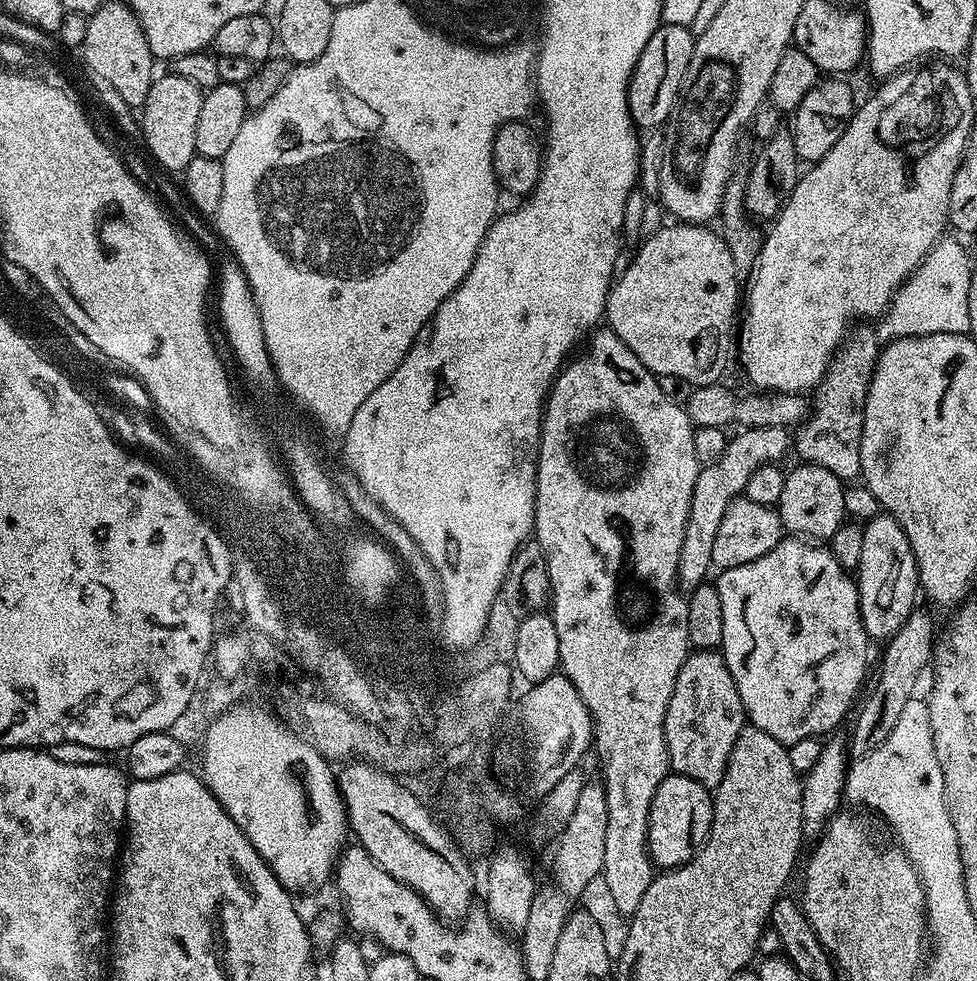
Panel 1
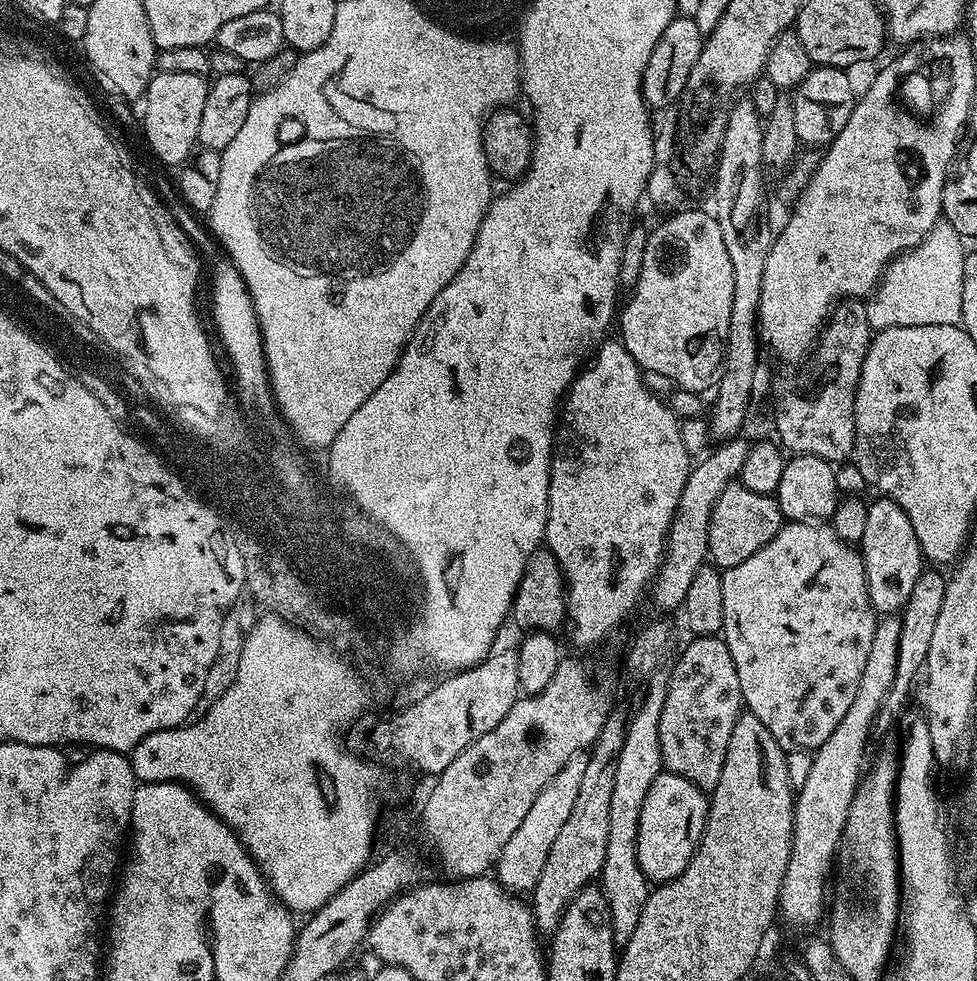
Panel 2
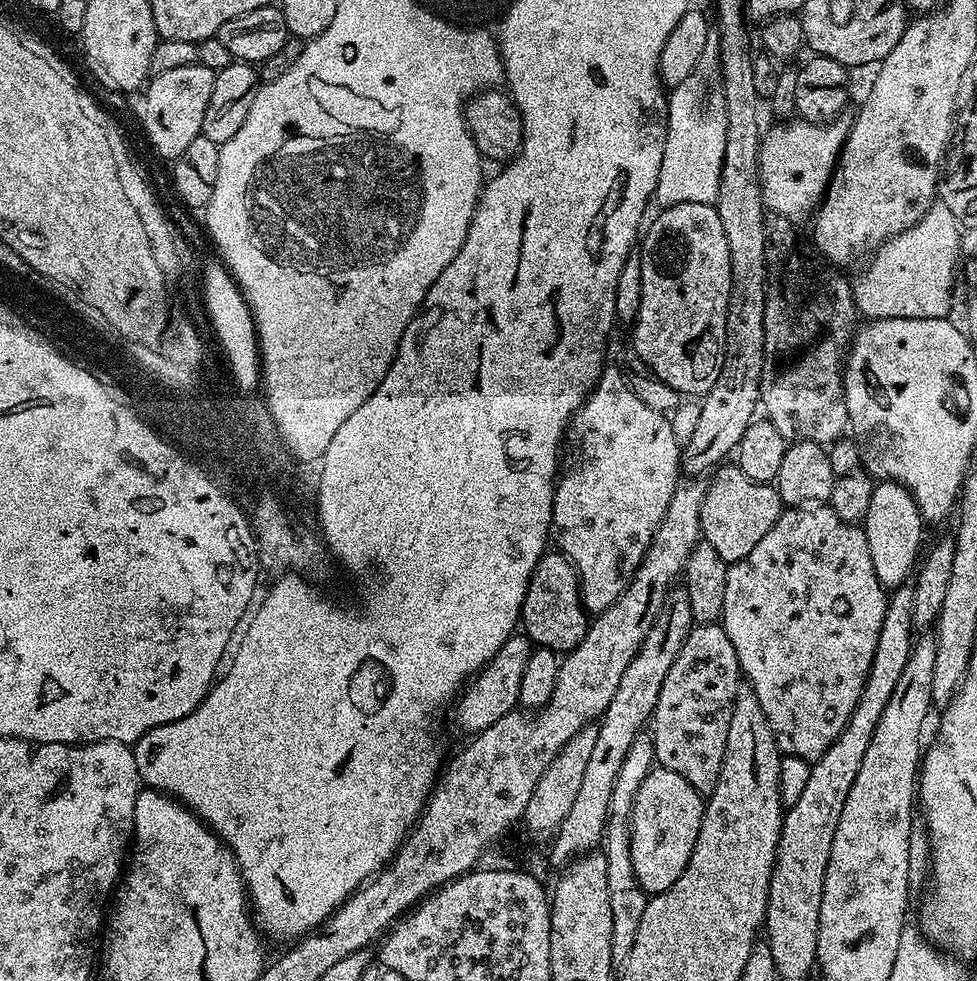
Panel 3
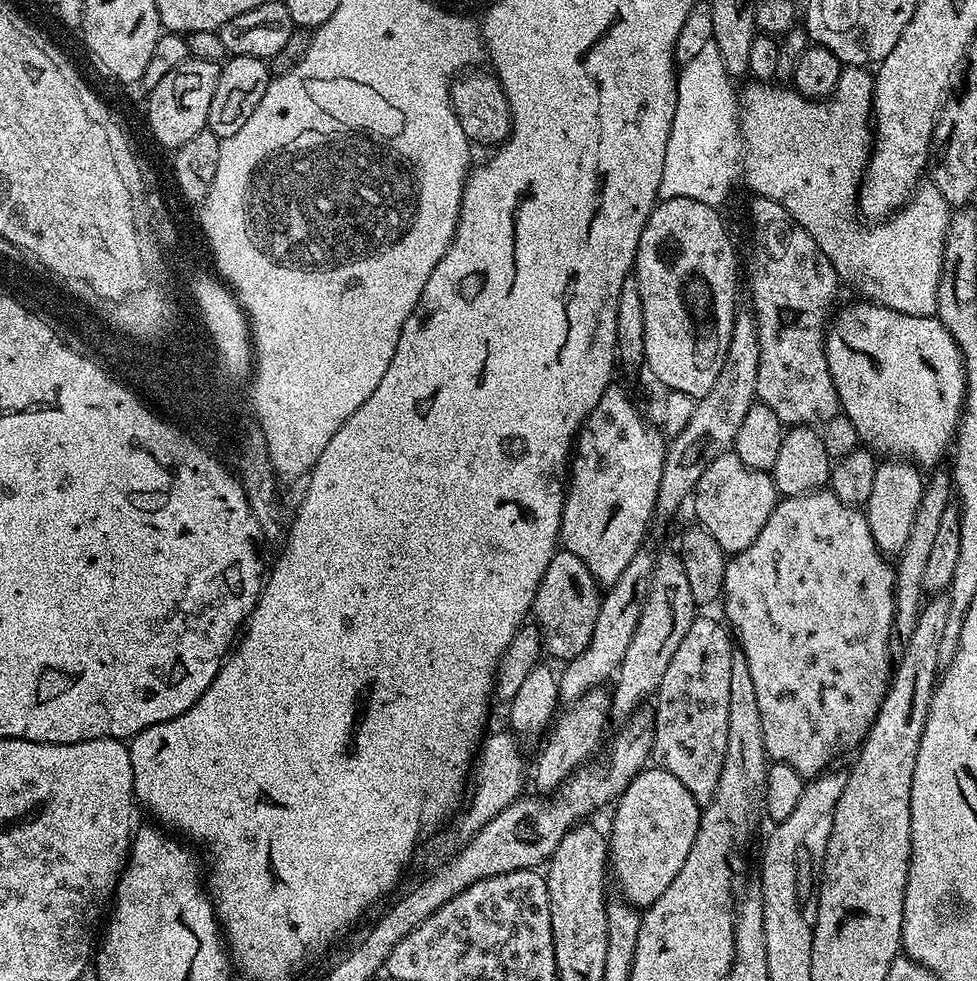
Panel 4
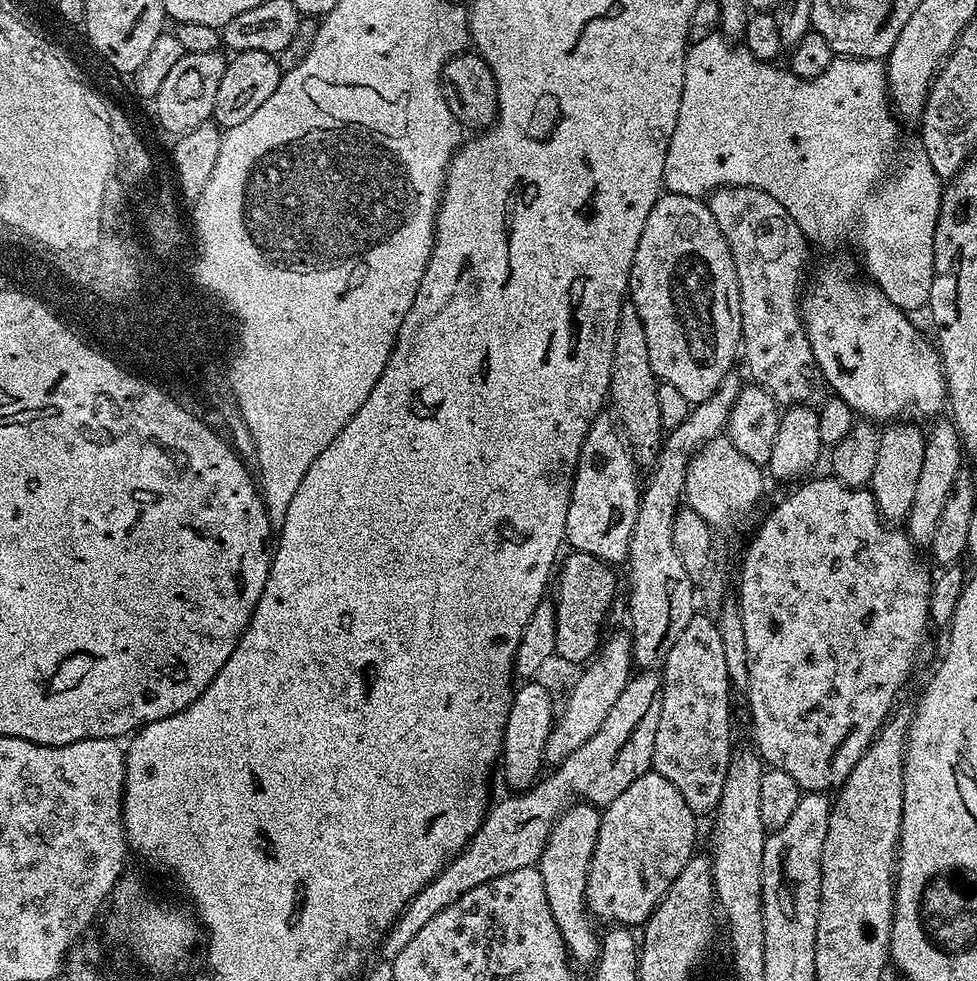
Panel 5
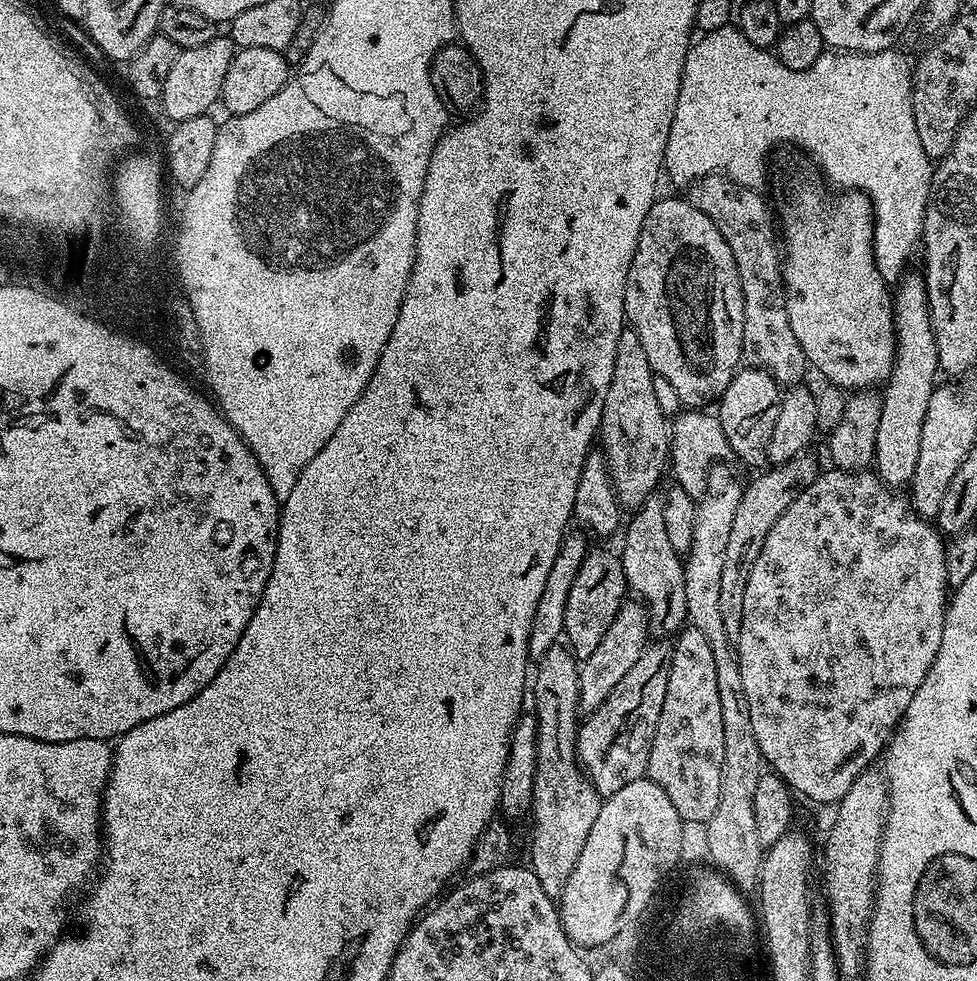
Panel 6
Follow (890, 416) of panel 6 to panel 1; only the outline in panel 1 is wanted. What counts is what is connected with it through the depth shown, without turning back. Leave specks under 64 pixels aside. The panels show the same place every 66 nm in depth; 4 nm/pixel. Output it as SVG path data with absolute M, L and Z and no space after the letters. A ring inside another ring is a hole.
M887 514L876 516L873 520L867 521L863 525L863 529L862 562L854 576L856 586L860 590L860 613L869 641L887 642L899 630L902 622L906 622L906 618L910 618L912 609L917 607L916 592L918 596L921 591L920 572L916 568L914 550L906 538L906 530L902 530L902 526L893 516Z

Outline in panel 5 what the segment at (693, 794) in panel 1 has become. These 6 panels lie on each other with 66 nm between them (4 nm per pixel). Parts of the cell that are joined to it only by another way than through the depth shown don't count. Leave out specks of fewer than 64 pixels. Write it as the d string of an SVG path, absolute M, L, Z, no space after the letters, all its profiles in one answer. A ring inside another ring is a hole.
M649 770L642 778L630 782L603 809L598 842L586 878L587 911L597 921L612 920L608 922L616 926L643 925L692 859L696 820L697 813L686 806L686 798L662 774Z

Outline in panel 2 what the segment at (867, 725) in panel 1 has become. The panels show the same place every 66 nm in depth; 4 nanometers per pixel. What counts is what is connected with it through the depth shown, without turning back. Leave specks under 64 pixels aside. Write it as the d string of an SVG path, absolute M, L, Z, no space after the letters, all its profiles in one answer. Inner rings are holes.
M921 571L918 582L914 582L914 590L910 590L910 598L899 613L902 622L902 634L898 636L898 666L894 670L894 686L890 686L890 690L876 715L874 728L877 733L891 730L892 723L899 718L900 711L903 710L904 703L908 700L908 694L912 690L912 683L915 680L917 683L918 677L924 671L926 654L930 654L930 641L942 606L942 598L946 595L946 586L948 585L945 573L940 572L943 571Z

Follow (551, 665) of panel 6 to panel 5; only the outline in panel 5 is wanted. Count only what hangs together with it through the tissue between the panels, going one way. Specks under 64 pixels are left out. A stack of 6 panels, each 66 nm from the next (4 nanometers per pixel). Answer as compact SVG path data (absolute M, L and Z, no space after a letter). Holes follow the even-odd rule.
M576 802L565 807L557 815L538 865L542 874L542 886L546 886L546 902L550 902L550 914L554 914L554 922L568 948L568 955L577 965L595 965L600 954L601 937L598 932L596 936L592 929L594 920L586 911L584 895L588 867L592 865L592 855L598 842L601 815L599 807L587 802Z

